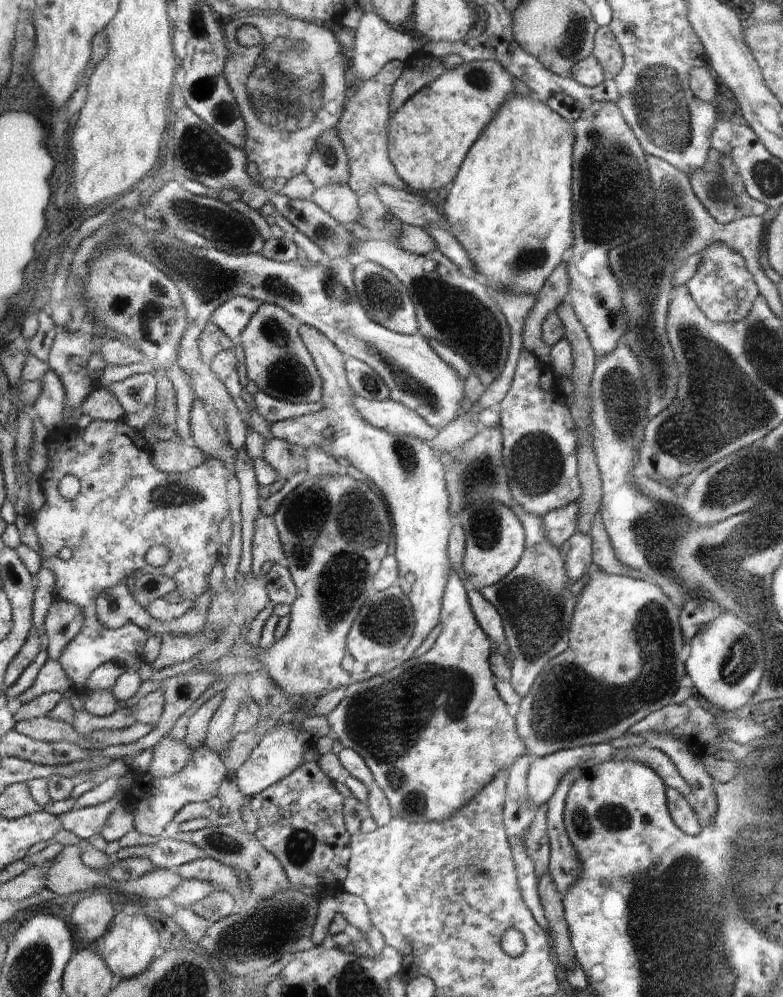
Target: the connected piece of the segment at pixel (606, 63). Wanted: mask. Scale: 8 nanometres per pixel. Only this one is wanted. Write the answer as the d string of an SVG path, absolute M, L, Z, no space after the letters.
M609 25L599 27L595 35L595 46L592 54L603 65L606 78L612 80L623 67L623 52L619 42L613 36Z

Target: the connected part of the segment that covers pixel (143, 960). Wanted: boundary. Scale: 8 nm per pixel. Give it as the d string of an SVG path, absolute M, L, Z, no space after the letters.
M126 901L123 911L114 919L109 933L101 942L100 951L110 968L122 980L136 978L146 971L162 952L160 932L154 928L150 918L146 916L142 901Z

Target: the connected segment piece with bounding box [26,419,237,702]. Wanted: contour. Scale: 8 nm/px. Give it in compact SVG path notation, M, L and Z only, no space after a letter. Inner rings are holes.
M95 421L84 430L73 425L63 425L46 437L47 469L42 474L41 481L48 497L47 504L38 514L28 512L26 516L35 521L38 534L42 539L43 566L50 568L56 576L54 594L57 598L80 605L85 612L85 625L82 632L70 643L61 658L61 663L74 680L79 691L88 688L89 678L98 668L112 661L124 661L128 666L114 686L119 702L130 700L137 696L145 681L139 673L139 668L146 658L146 642L152 632L144 630L136 624L126 625L121 629L108 628L99 617L98 598L108 588L127 582L134 578L136 571L165 574L177 580L177 588L184 597L202 596L211 588L211 574L220 562L223 548L220 524L226 516L232 514L230 499L230 481L236 477L236 471L230 470L224 460L217 457L209 459L189 473L167 473L160 470L153 460L149 440L142 432L122 421ZM73 474L81 482L81 490L75 500L67 500L60 494L60 482ZM157 544L166 545L172 552L170 565L162 568L152 568L148 564L148 550Z

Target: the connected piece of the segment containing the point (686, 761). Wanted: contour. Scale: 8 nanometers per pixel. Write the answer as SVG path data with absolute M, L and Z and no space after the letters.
M651 734L644 738L646 741L642 746L660 749L672 759L682 778L691 786L689 800L697 818L708 820L710 826L717 812L717 800L713 791L714 780L706 772L701 759L690 753L685 744L672 735Z

